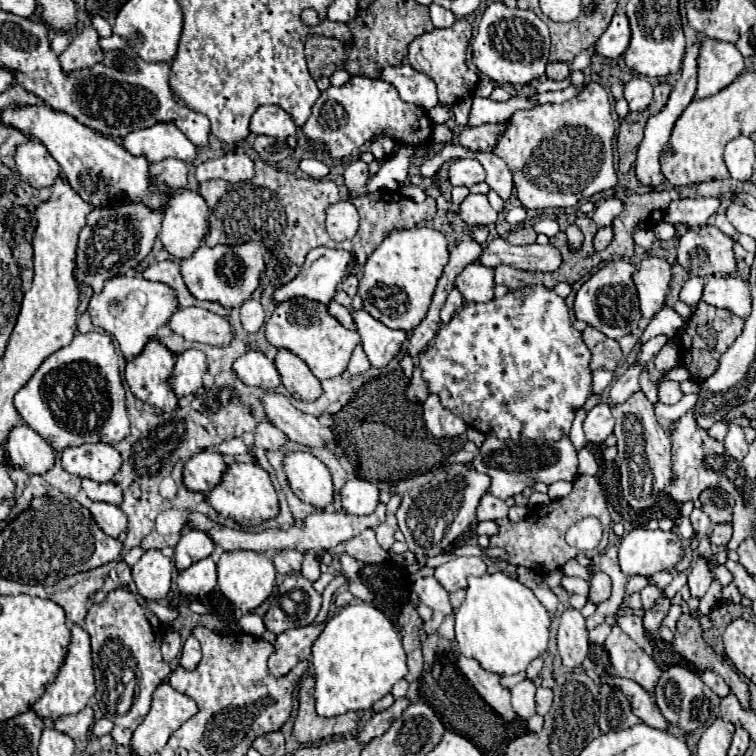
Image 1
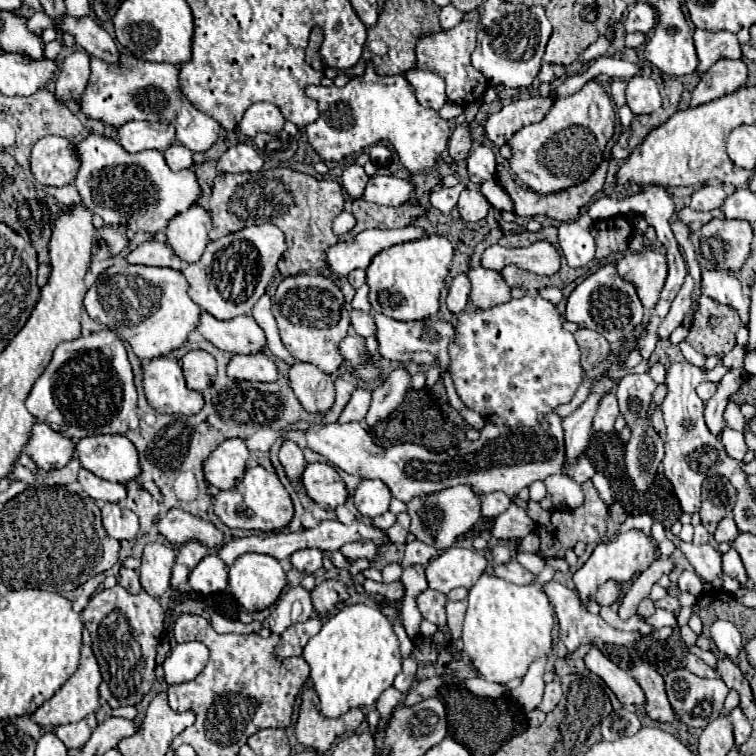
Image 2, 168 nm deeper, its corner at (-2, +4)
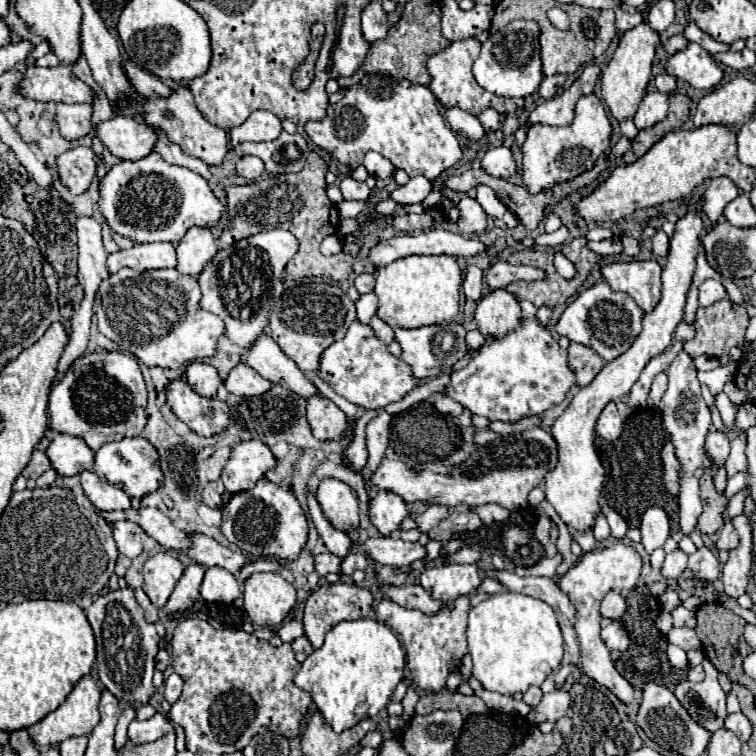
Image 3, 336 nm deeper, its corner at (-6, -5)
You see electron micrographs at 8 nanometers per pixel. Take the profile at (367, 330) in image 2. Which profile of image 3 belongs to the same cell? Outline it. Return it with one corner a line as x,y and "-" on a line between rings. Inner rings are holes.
372,317
372,321
370,321
370,327
374,329
374,333
376,333
376,337
382,341
382,343
392,343
394,341
394,331
392,331
392,327
390,325
386,325
380,317

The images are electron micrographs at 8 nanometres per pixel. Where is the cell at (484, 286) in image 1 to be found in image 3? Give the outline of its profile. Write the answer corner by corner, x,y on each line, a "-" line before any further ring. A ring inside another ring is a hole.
494,289
486,293
476,307
476,323
482,335
502,337
522,321
520,305
506,289

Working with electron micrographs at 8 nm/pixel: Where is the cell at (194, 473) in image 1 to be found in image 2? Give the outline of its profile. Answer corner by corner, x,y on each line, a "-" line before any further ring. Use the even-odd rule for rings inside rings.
242,438
224,440
204,462
204,476
210,486
220,490
234,488
250,462
250,450

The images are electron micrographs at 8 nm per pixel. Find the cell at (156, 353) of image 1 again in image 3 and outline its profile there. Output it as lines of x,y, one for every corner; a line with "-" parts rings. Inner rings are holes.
184,379
166,385
166,405
194,433
210,437
228,425
228,407
218,399
200,397

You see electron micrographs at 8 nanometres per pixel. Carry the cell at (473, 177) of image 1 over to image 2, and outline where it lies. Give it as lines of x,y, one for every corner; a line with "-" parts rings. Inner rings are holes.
478,146
470,152
468,156
468,174
470,180
474,184
482,184
490,178
494,178
494,170
496,170
496,156
492,152
492,148
488,146

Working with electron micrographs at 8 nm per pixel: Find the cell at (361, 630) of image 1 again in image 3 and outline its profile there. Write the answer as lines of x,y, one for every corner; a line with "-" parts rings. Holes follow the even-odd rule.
362,617
356,621
342,621
332,631
328,631
324,645
306,657
302,669
294,677
294,683
312,695
322,717
332,725
336,733
342,733
344,729
354,727
362,719
378,715
388,705
396,685
404,679
404,667
406,653
396,635
392,633
392,629
376,619

